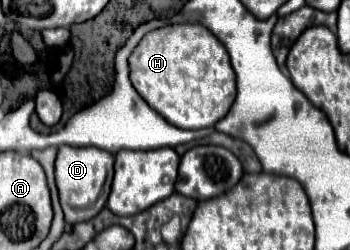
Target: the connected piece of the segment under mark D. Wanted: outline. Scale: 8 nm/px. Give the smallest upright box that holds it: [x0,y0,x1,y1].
[56,146,114,224]

